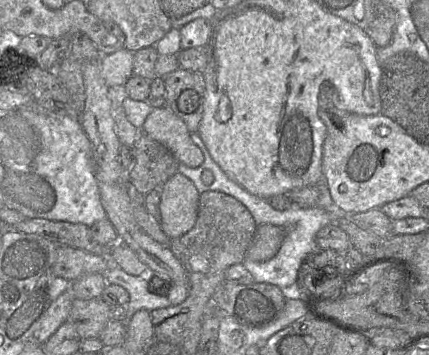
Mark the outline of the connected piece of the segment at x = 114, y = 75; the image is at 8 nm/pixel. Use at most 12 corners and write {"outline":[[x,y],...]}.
{"outline":[[125,48],[101,56],[108,87],[134,75],[134,53]]}

